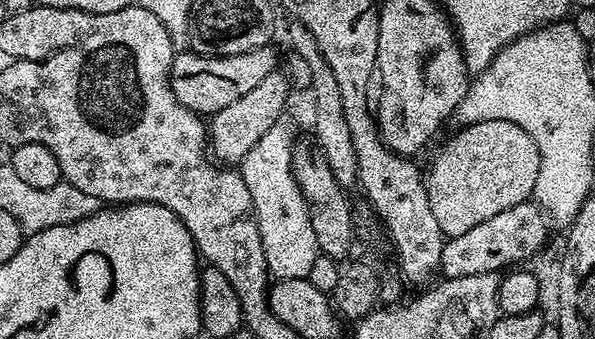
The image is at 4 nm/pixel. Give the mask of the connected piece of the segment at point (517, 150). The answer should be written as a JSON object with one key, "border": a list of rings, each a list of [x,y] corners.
{"border":[[[490,119],[489,122],[465,125],[460,131],[445,143],[444,150],[432,161],[432,170],[426,173],[430,211],[434,211],[434,219],[438,219],[438,227],[442,227],[445,238],[462,235],[478,227],[478,223],[486,223],[486,219],[502,211],[510,211],[510,207],[518,207],[518,203],[529,200],[535,194],[538,183],[538,147],[517,123]]]}

